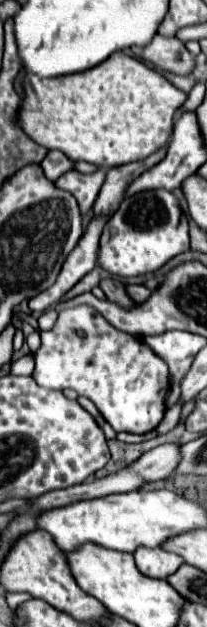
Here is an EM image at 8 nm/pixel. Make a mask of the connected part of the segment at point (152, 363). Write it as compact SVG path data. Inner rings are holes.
M77 306L73 310L59 312L55 326L47 332L41 332L41 348L31 352L31 356L35 360L33 380L39 386L59 392L71 388L79 396L89 398L115 432L147 434L155 430L155 426L161 422L165 414L165 394L169 390L167 364L163 364L163 360L143 344L143 340L127 332L115 330L109 322L105 322L101 314L97 314L89 306ZM77 330L83 330L85 338L79 338Z

